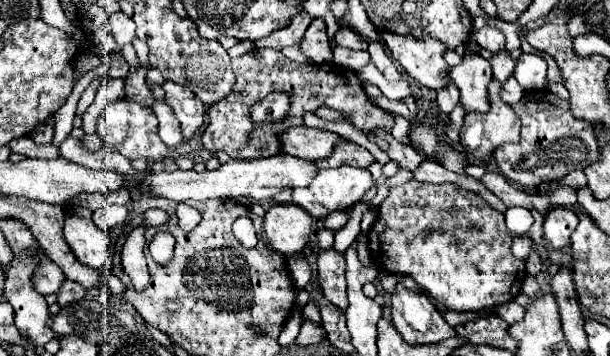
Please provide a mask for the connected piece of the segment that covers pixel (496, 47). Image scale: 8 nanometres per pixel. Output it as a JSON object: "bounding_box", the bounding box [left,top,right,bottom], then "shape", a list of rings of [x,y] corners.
{"bounding_box":[475,26,505,52],"shape":[[[483,26],[481,30],[475,30],[475,40],[479,42],[479,46],[483,46],[491,52],[499,52],[505,48],[503,32],[499,32],[497,28],[491,28],[491,26]]]}

